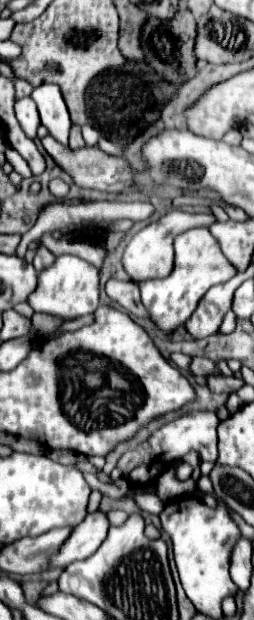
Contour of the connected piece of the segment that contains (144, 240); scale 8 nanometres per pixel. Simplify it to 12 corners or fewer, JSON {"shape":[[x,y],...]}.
{"shape":[[172,210],[134,234],[122,266],[132,280],[168,276],[174,236],[216,222]]}

